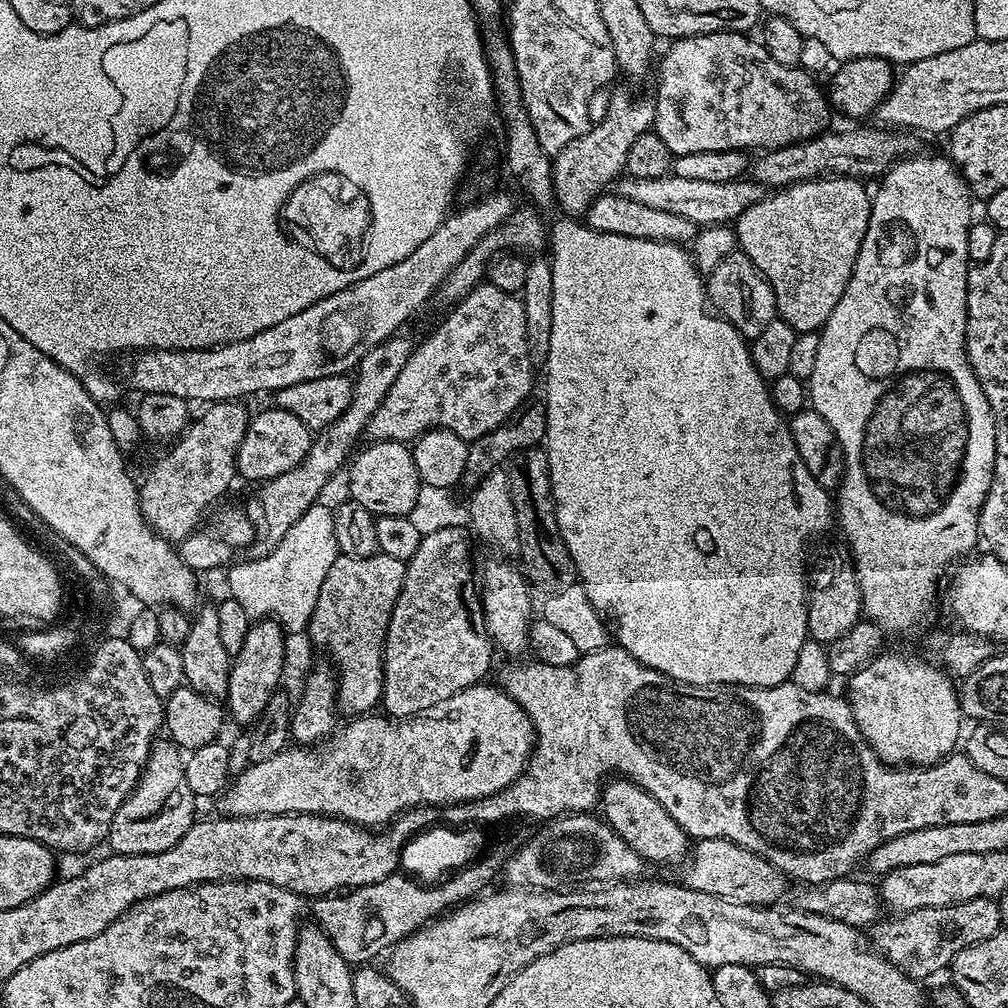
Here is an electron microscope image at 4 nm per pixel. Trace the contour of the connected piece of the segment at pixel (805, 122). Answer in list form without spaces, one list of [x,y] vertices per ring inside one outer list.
[[[718,31],[677,37],[669,44],[670,48],[658,62],[660,70],[653,101],[656,114],[652,130],[675,157],[705,150],[782,148],[821,135],[831,125],[830,102],[825,91],[823,94],[816,84],[817,79],[799,66],[782,66],[751,35]]]

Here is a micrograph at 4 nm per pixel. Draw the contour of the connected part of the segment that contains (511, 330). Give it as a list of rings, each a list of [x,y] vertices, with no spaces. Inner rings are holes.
[[[481,282],[453,308],[456,309],[421,344],[413,347],[406,366],[402,366],[398,378],[394,378],[394,386],[390,386],[386,398],[382,398],[378,410],[374,410],[366,429],[372,440],[415,442],[431,428],[445,428],[471,442],[502,426],[523,400],[533,395],[534,361],[528,353],[523,299],[489,282]]]

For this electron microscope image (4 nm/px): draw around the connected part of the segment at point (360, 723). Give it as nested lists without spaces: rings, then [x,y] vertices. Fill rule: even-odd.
[[[488,683],[458,690],[458,694],[446,698],[446,702],[434,706],[427,714],[400,719],[384,714],[357,715],[319,746],[289,746],[274,754],[274,758],[249,763],[248,769],[237,773],[219,797],[218,803],[224,811],[221,813],[230,817],[311,812],[339,816],[352,824],[376,830],[414,808],[455,806],[498,794],[523,776],[532,757],[534,733],[526,710],[506,695],[503,688]]]

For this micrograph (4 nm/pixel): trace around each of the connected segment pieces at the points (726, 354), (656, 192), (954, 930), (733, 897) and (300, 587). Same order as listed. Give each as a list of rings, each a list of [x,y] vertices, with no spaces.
[[[560,218],[556,225],[550,228],[550,248],[552,244],[552,273],[554,274],[554,322],[550,322],[550,346],[548,347],[548,389],[542,393],[544,409],[546,410],[546,451],[550,466],[550,482],[552,497],[556,503],[558,530],[562,534],[562,542],[566,542],[566,550],[570,550],[570,558],[574,558],[576,575],[582,581],[586,590],[586,598],[590,598],[590,606],[604,619],[614,633],[614,640],[619,647],[624,648],[638,662],[666,674],[670,678],[680,680],[684,684],[698,686],[727,686],[741,684],[747,688],[773,688],[785,683],[794,670],[794,662],[798,662],[798,650],[802,650],[802,642],[809,639],[808,635],[808,598],[806,595],[806,552],[804,547],[811,536],[824,532],[834,524],[834,500],[829,489],[824,488],[810,470],[806,470],[806,462],[802,462],[802,454],[794,446],[794,438],[788,429],[788,420],[783,412],[779,412],[772,401],[769,385],[758,374],[752,361],[752,349],[749,341],[737,330],[730,321],[710,310],[708,294],[705,291],[705,277],[692,261],[692,253],[687,247],[671,244],[665,240],[647,240],[646,238],[626,238],[622,234],[606,234],[576,218]]]
[[[624,174],[615,181],[614,192],[622,198],[643,202],[654,210],[666,210],[670,214],[679,214],[681,218],[686,218],[697,226],[707,226],[731,225],[750,206],[764,200],[766,188],[751,178],[741,178],[734,182],[702,182],[691,178],[678,178],[671,174],[662,178],[634,178]]]
[[[991,896],[970,898],[970,902],[958,902],[950,906],[919,908],[891,918],[893,920],[871,925],[871,947],[885,956],[891,964],[898,966],[902,974],[917,982],[924,982],[927,976],[932,976],[943,968],[945,971],[962,950],[990,938],[1002,928],[1000,911],[996,900]]]
[[[722,838],[696,840],[684,870],[684,887],[702,890],[702,894],[726,898],[726,902],[738,902],[759,908],[775,905],[776,899],[783,894],[786,883],[784,873],[766,862],[766,858]]]
[[[317,502],[310,510],[306,510],[306,514],[302,514],[302,518],[298,518],[298,522],[294,522],[294,526],[290,526],[290,530],[286,530],[283,538],[269,552],[256,558],[260,560],[248,560],[245,564],[233,563],[227,569],[227,595],[234,602],[240,603],[242,610],[246,610],[246,614],[251,616],[253,621],[265,618],[277,620],[284,627],[285,633],[303,633],[314,614],[318,590],[322,590],[322,582],[326,582],[326,573],[330,571],[330,566],[334,566],[337,555],[336,518],[333,509],[327,508],[324,502]]]

